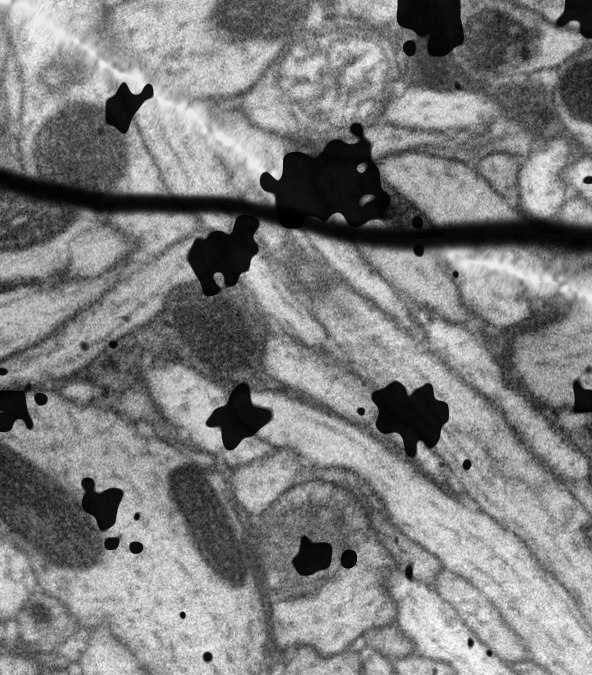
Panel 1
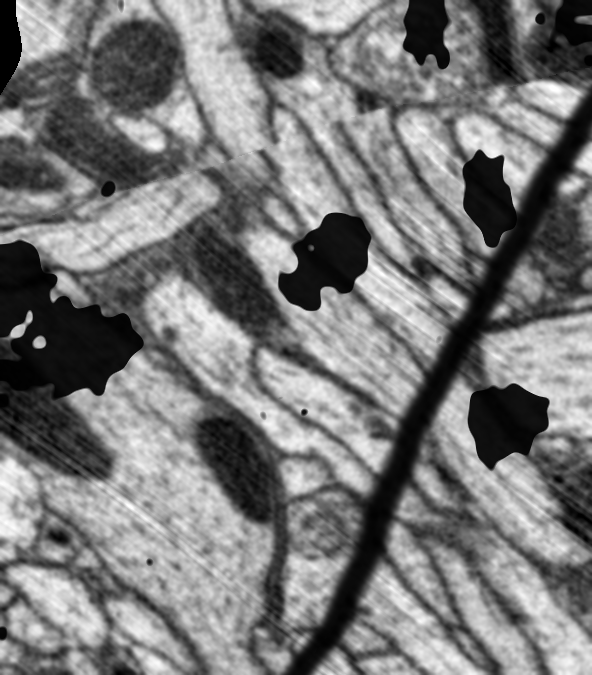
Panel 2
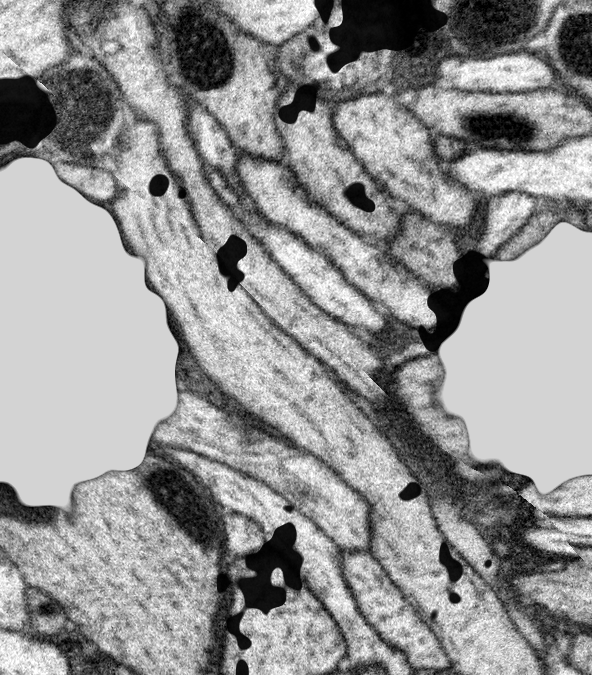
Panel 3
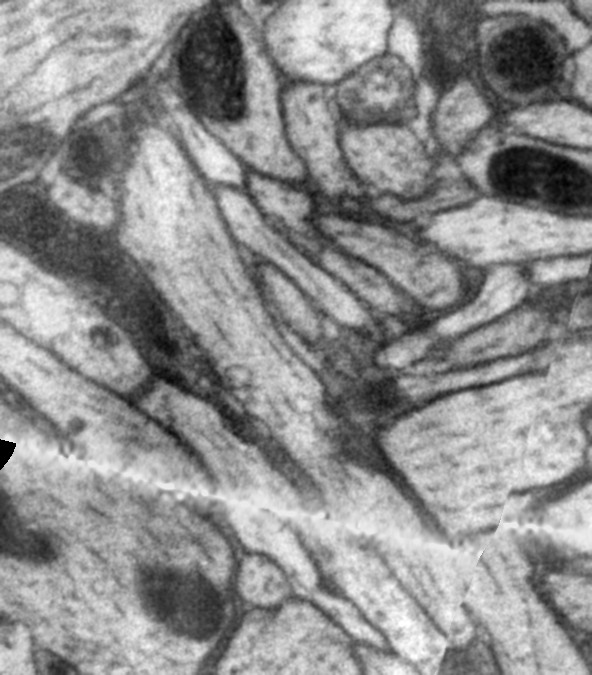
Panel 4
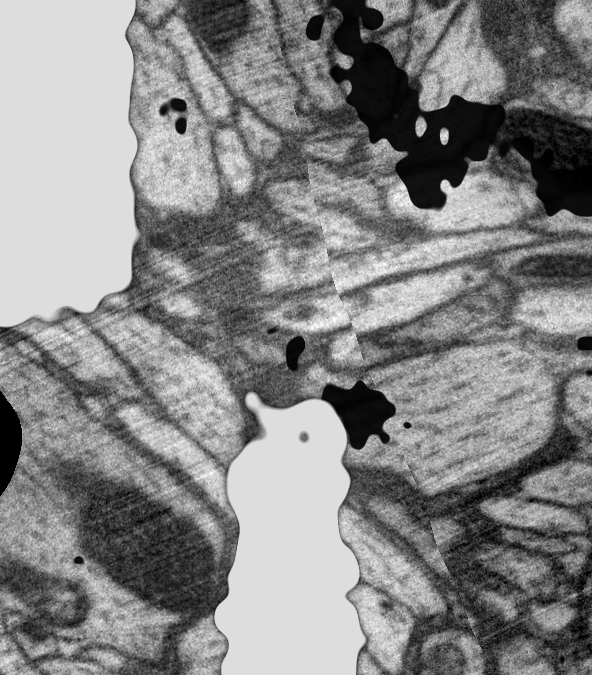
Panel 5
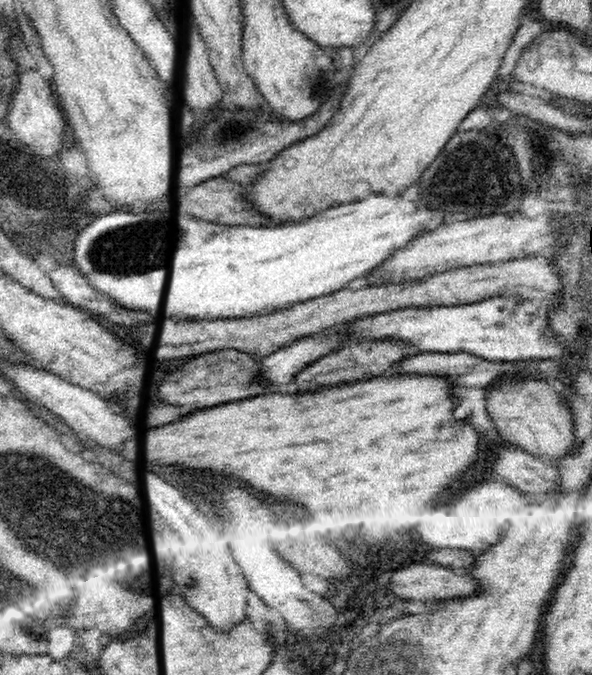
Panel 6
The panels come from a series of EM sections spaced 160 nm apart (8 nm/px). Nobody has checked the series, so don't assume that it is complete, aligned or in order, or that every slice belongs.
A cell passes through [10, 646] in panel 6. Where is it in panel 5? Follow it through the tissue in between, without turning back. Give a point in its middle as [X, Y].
[35, 649]

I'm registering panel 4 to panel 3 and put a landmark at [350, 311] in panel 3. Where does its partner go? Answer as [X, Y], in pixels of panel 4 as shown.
[390, 351]

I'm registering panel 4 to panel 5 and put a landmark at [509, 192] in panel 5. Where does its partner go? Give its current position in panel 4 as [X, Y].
[507, 232]

